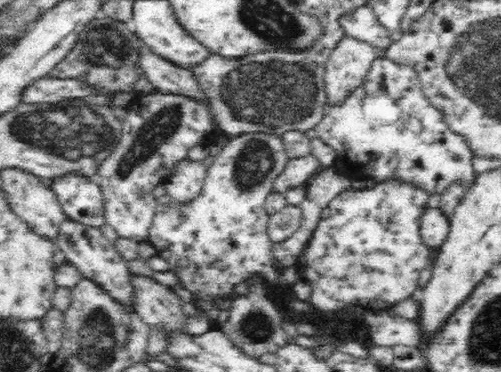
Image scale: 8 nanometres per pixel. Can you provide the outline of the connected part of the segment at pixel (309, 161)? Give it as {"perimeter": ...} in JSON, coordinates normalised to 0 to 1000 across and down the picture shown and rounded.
{"perimeter":[[[623,409],[609,419],[579,425],[569,457],[545,484],[541,516],[567,522],[579,505],[609,503],[615,484],[645,449]]]}

